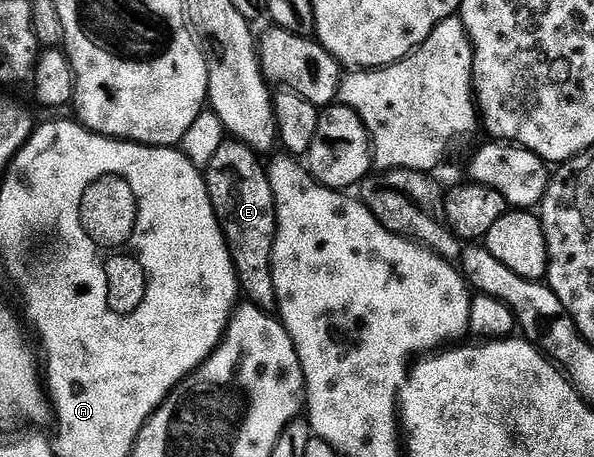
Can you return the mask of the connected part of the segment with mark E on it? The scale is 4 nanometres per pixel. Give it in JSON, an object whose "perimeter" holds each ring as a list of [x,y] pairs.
{"perimeter":[[[231,137],[221,144],[207,165],[207,167],[221,167],[219,171],[223,171],[227,177],[227,201],[225,199],[211,201],[211,204],[217,205],[215,216],[219,228],[223,230],[235,266],[235,275],[239,278],[239,283],[245,283],[245,289],[249,279],[271,275],[271,254],[277,229],[273,189],[269,185],[264,160],[259,160],[255,155],[258,155],[256,148],[248,147],[247,144]]]}

